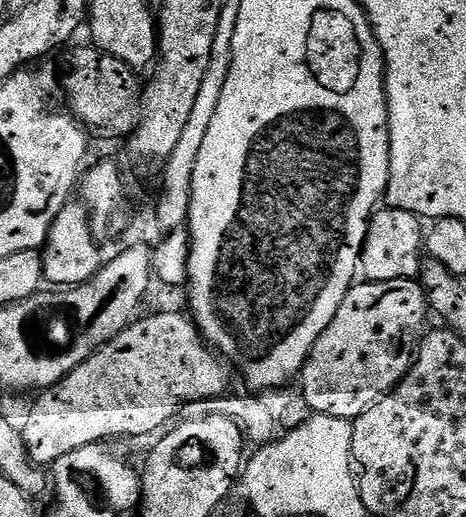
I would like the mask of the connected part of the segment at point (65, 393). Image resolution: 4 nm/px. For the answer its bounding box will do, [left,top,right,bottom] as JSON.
[20,311,231,465]

